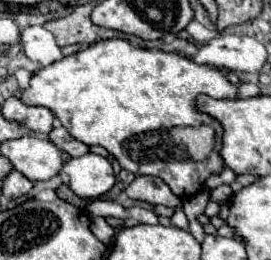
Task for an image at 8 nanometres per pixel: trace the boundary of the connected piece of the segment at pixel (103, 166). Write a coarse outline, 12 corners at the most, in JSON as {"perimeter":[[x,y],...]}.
{"perimeter":[[93,152],[61,170],[79,198],[101,198],[117,182],[111,162]]}

